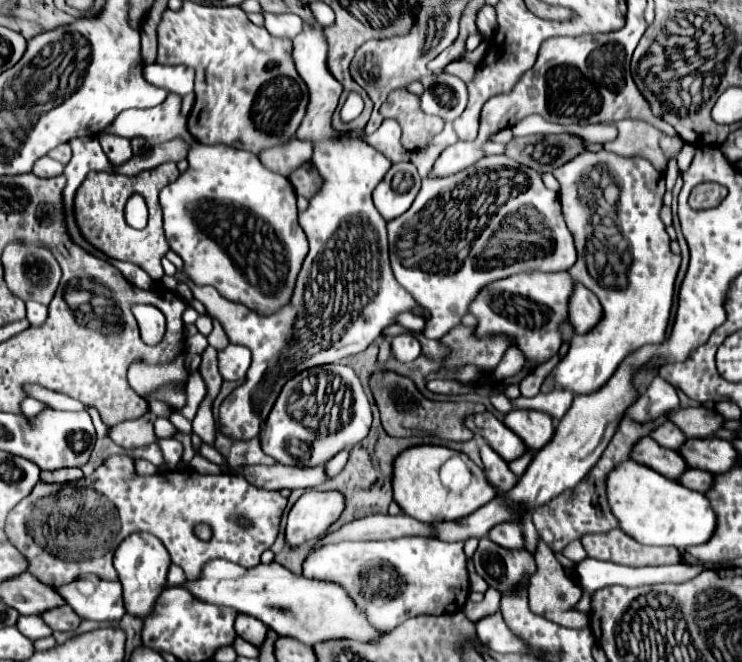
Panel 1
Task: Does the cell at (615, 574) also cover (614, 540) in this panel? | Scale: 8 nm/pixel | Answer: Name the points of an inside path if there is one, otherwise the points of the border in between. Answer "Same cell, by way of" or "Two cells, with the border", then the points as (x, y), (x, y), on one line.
Two cells, with the border (590, 558), (595, 558), (598, 560), (607, 560), (611, 563), (618, 563), (619, 565), (626, 566), (659, 566), (664, 564), (672, 564), (674, 561)

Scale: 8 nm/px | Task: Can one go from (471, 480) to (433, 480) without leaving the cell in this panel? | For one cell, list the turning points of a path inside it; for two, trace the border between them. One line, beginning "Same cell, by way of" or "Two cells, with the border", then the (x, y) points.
Same cell, by way of (474, 481), (468, 496), (446, 503)

